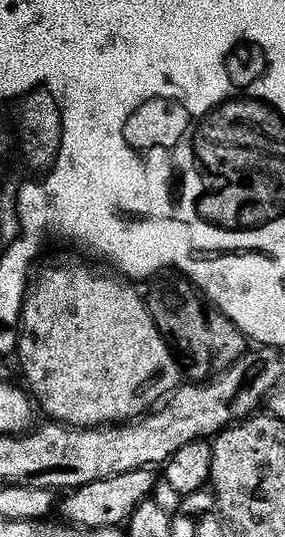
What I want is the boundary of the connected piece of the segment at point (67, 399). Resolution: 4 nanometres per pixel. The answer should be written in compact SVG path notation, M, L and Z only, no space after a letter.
M59 262L56 266L47 266L39 275L37 275L38 273L34 275L23 300L21 329L17 334L17 355L19 354L19 366L23 369L23 378L27 381L26 389L29 391L30 397L37 403L38 409L40 406L47 413L48 419L64 424L70 423L75 428L98 428L108 424L119 424L124 420L138 419L140 416L146 415L152 408L158 407L180 385L180 363L167 339L157 328L153 316L147 310L144 295L138 294L131 287L134 285L128 279L110 269L107 270L98 270L97 267L90 266L87 262Z

